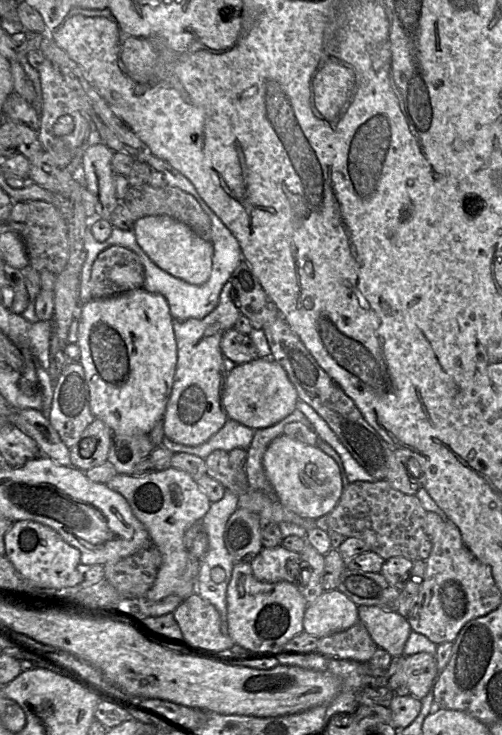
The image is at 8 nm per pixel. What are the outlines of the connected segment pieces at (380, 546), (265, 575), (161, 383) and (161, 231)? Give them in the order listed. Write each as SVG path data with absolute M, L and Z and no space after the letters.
M386 480L348 483L336 507L325 516L325 524L344 537L363 540L371 551L384 560L404 557L411 561L418 558L418 549L425 534L426 510L416 495L407 495L393 488Z
M281 545L274 548L263 547L250 565L254 577L259 581L287 581L297 586L300 559L300 553L289 551Z
M136 289L109 298L92 299L90 302L82 305L80 309L77 344L81 351L80 363L83 366L90 391L90 408L95 418L106 423L111 428L113 435L150 434L155 425L164 417L177 368L177 344L174 335L173 318L166 298L158 293Z
M146 216L135 221L139 246L162 270L189 284L205 284L212 271L213 244L199 237L189 226L168 216Z

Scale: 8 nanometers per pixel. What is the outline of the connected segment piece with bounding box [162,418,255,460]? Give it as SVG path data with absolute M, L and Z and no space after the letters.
M229 418L225 425L214 436L201 445L186 446L170 440L166 436L163 439L162 445L173 453L189 453L206 460L213 451L218 449L227 452L235 448L247 450L253 440L254 432L254 429Z

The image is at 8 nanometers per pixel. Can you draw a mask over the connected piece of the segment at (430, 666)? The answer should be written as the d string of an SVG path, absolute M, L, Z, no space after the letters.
M426 652L406 656L404 673L406 675L404 692L421 700L432 690L439 674L435 656Z

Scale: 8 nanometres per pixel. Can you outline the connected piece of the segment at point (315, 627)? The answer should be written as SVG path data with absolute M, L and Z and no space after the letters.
M334 589L324 591L313 604L307 606L303 630L320 639L347 630L358 622L358 606L338 589Z

